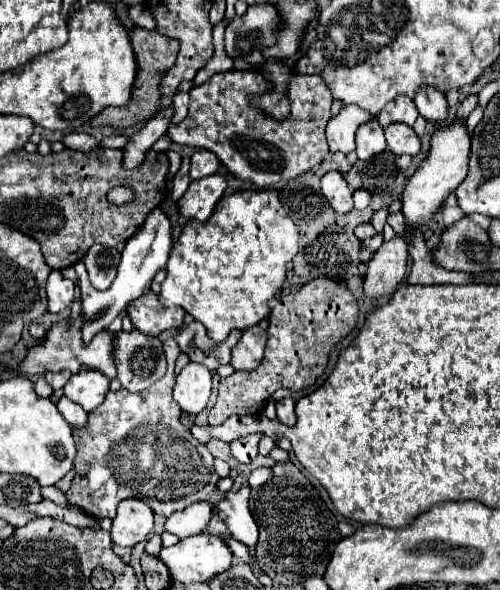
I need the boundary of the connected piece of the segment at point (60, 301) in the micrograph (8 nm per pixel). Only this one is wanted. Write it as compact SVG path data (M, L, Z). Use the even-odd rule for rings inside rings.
M52 270L46 282L46 294L48 294L48 310L58 314L74 300L74 282L66 280L60 272Z

